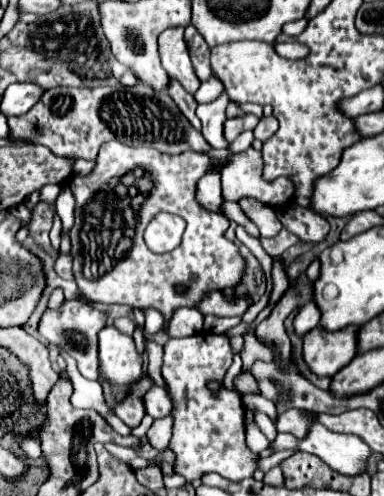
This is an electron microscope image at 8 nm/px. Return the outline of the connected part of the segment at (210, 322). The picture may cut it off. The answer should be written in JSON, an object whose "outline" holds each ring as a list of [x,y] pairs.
{"outline":[[[206,315],[206,319],[204,319],[203,325],[203,333],[204,331],[208,331],[208,333],[216,333],[220,334],[235,327],[240,322],[239,317],[218,317],[216,315]]]}

